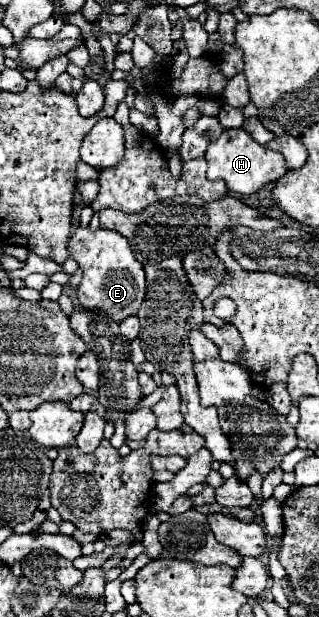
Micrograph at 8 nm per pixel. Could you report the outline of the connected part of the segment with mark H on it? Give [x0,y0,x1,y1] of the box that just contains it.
[204,129,286,195]

